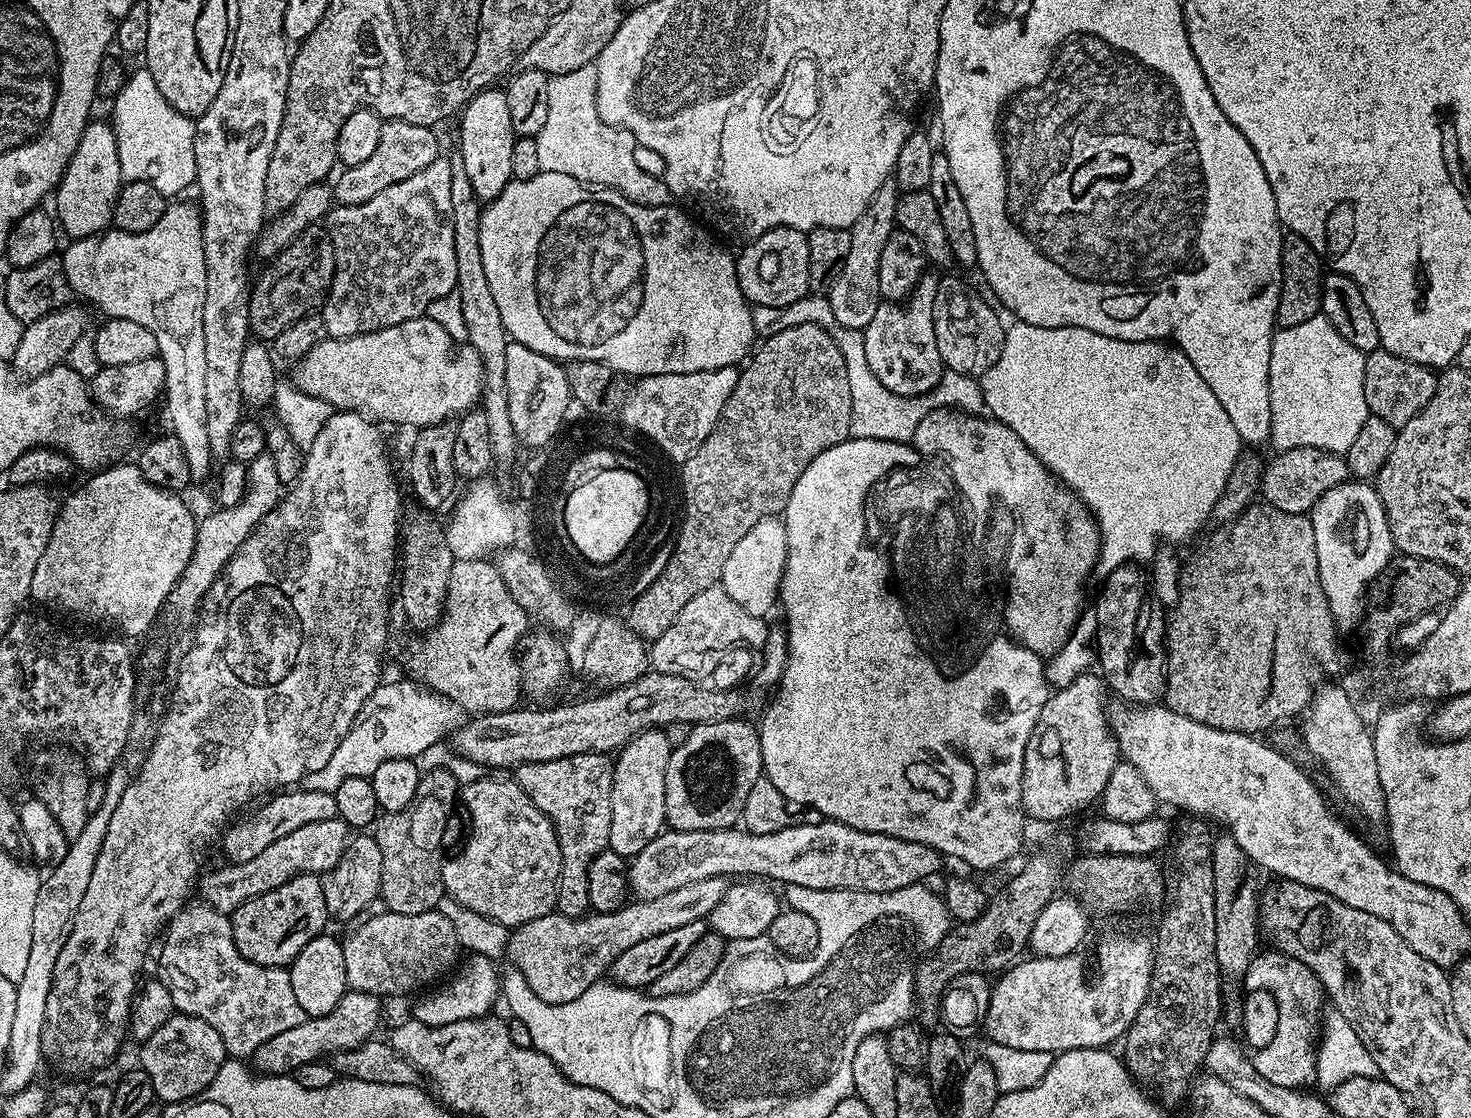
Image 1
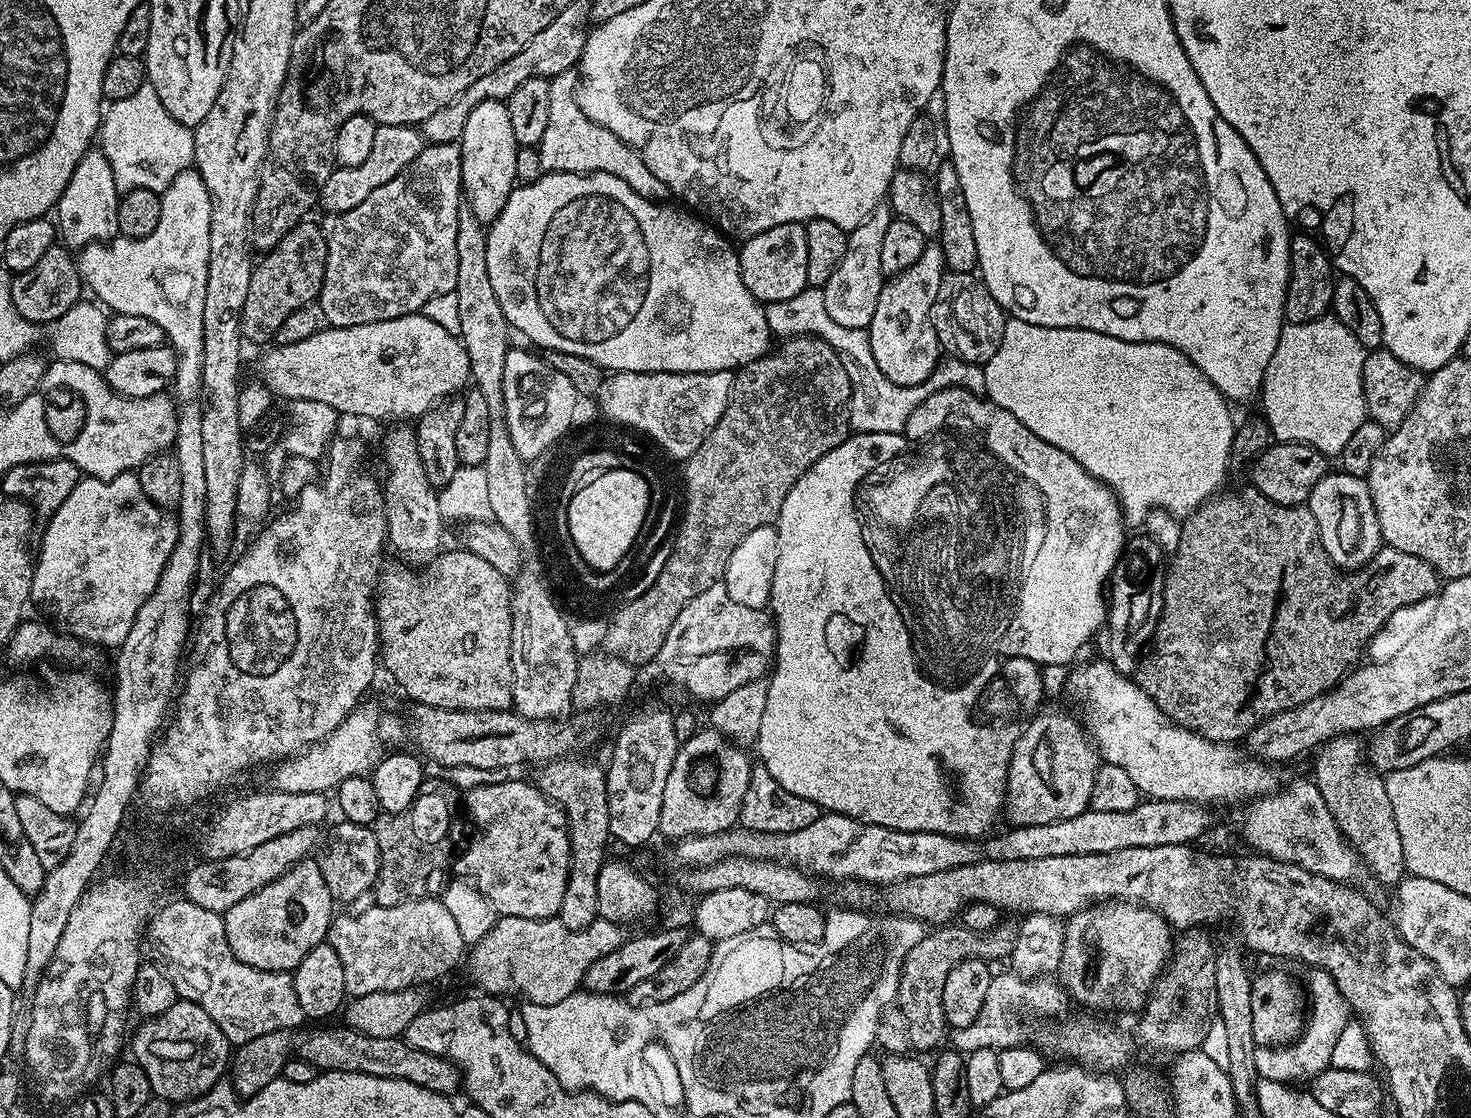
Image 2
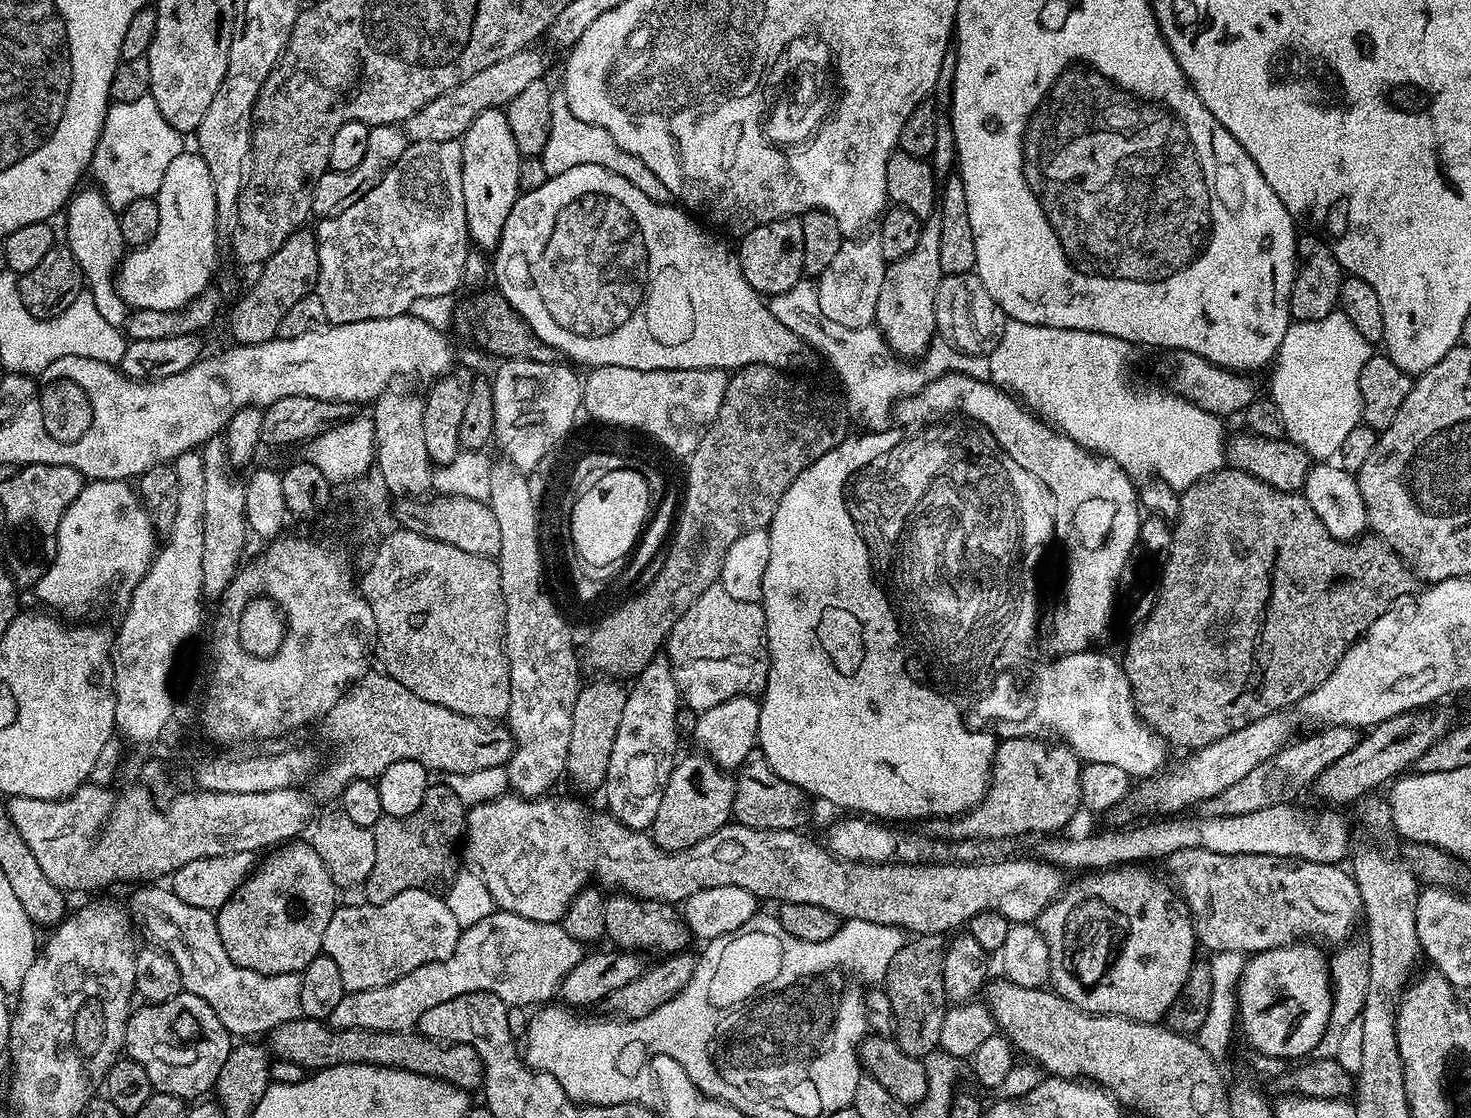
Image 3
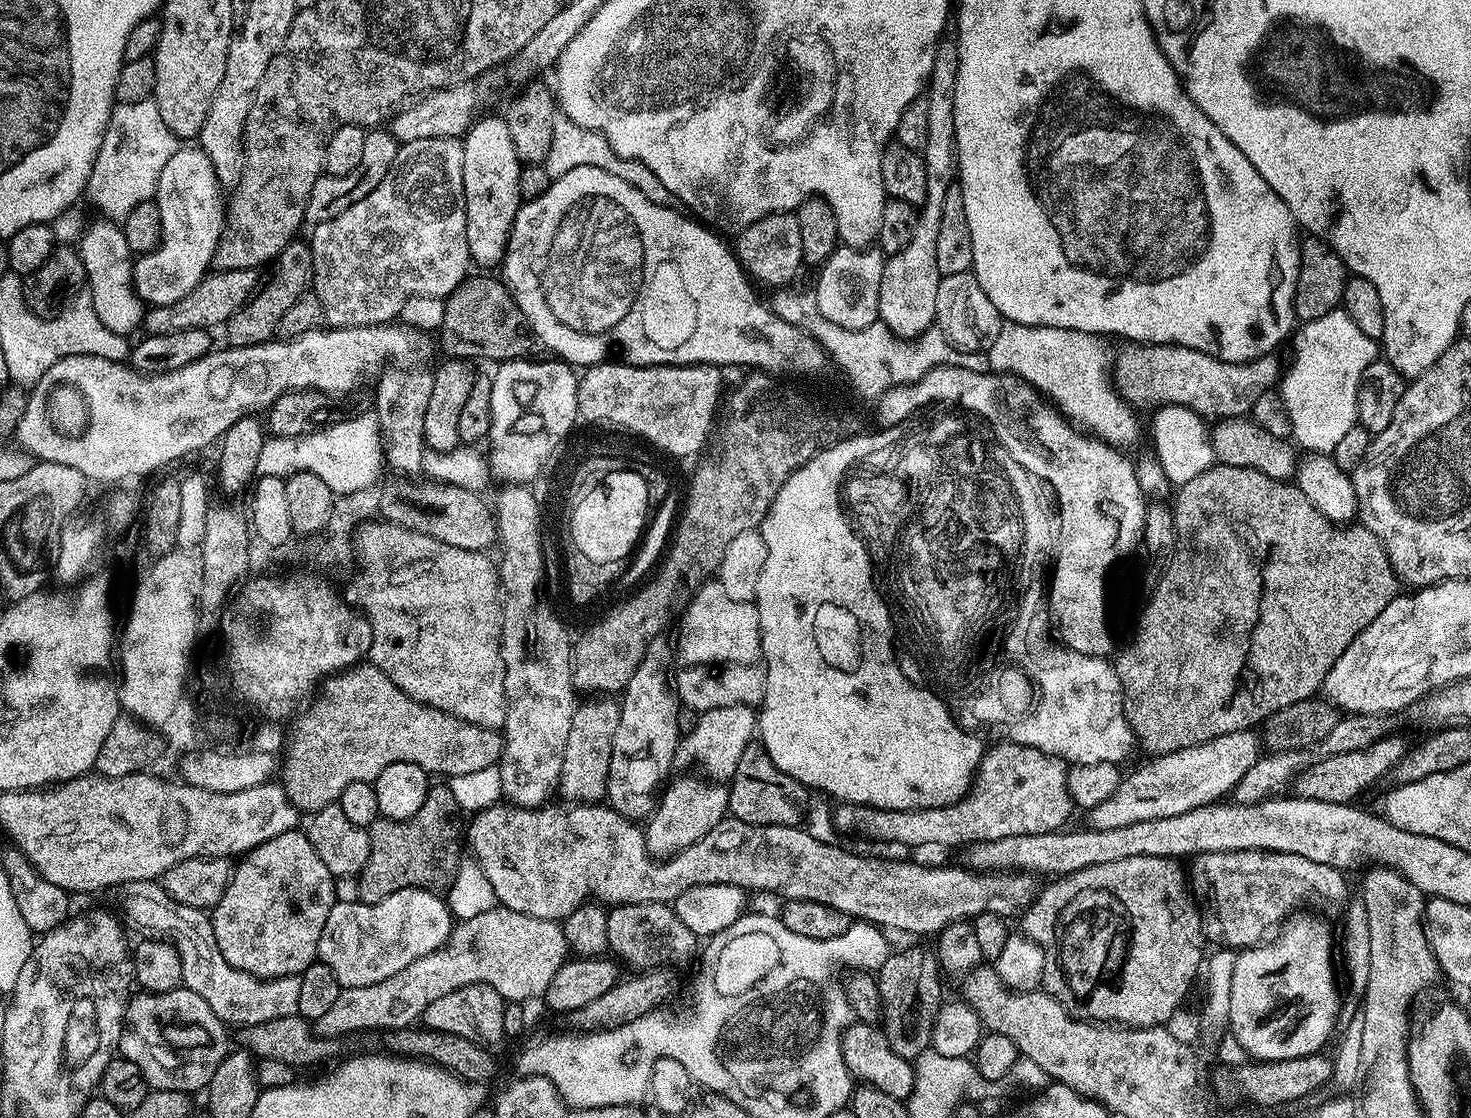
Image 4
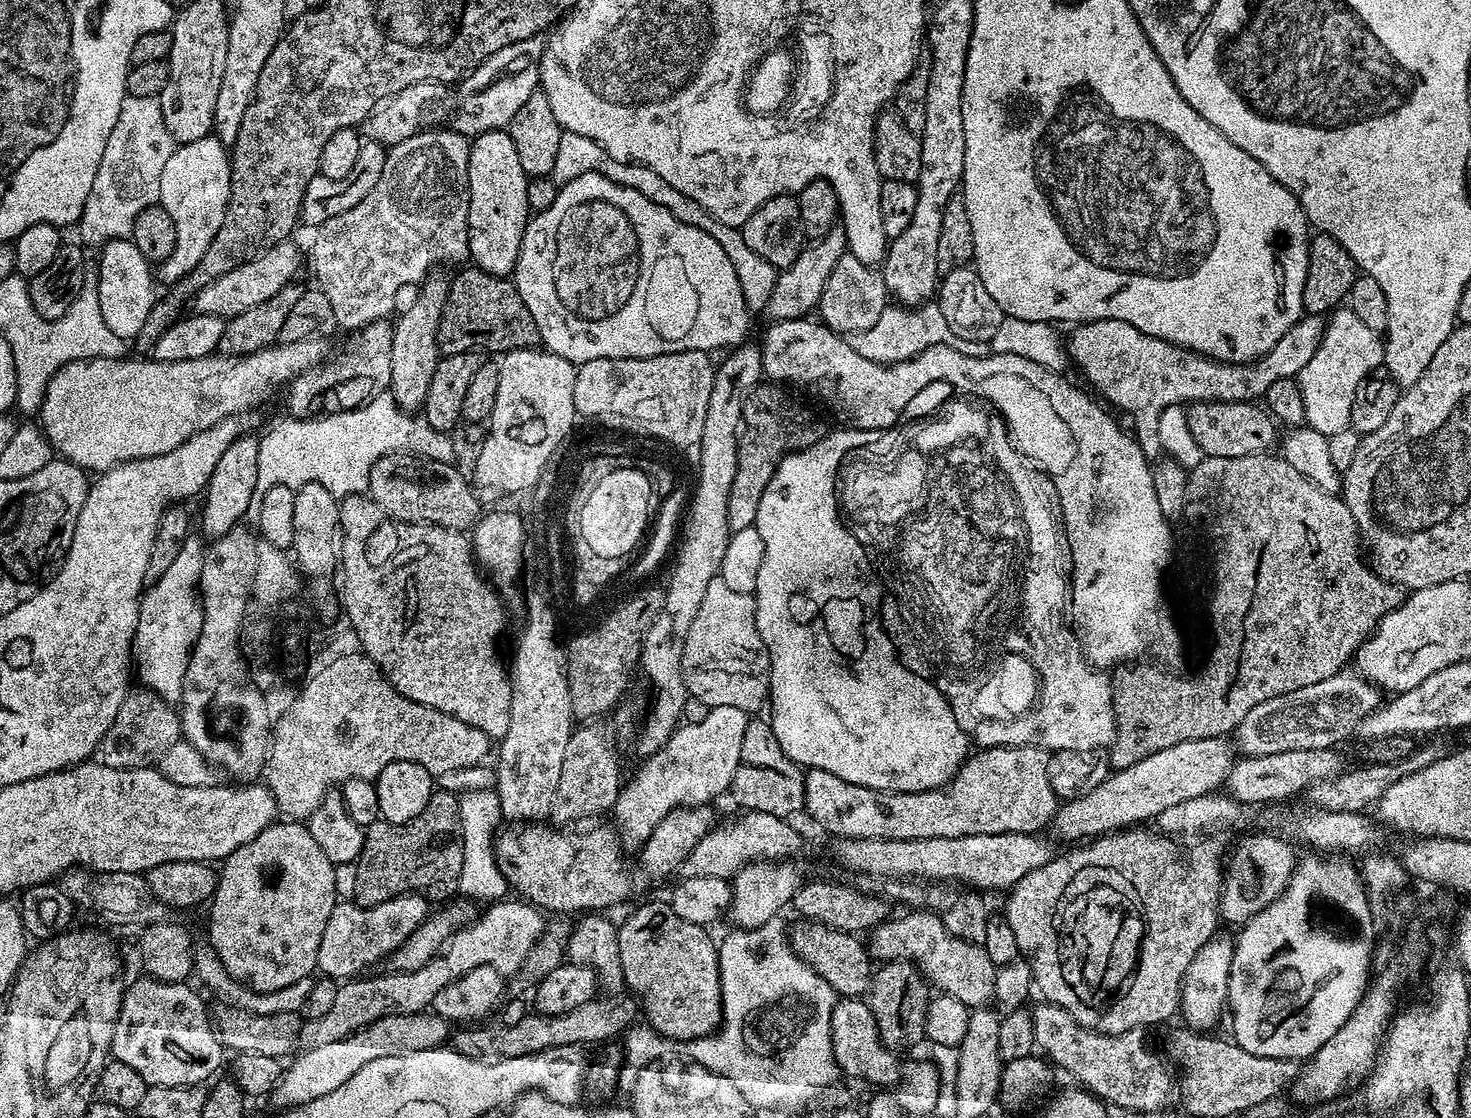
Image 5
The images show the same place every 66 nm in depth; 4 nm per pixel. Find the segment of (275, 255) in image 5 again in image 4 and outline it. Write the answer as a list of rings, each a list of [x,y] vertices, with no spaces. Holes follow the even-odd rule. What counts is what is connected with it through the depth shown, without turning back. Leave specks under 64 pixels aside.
[[[243,268],[242,270],[216,270],[205,275],[186,298],[182,298],[173,304],[158,304],[149,307],[145,311],[142,321],[142,328],[147,335],[170,334],[174,330],[190,330],[191,328],[207,328],[209,330],[219,329],[227,324],[228,319],[236,313],[240,307],[254,295],[252,288],[253,269]],[[213,275],[213,276],[212,276]],[[217,327],[217,328],[216,328]]]

